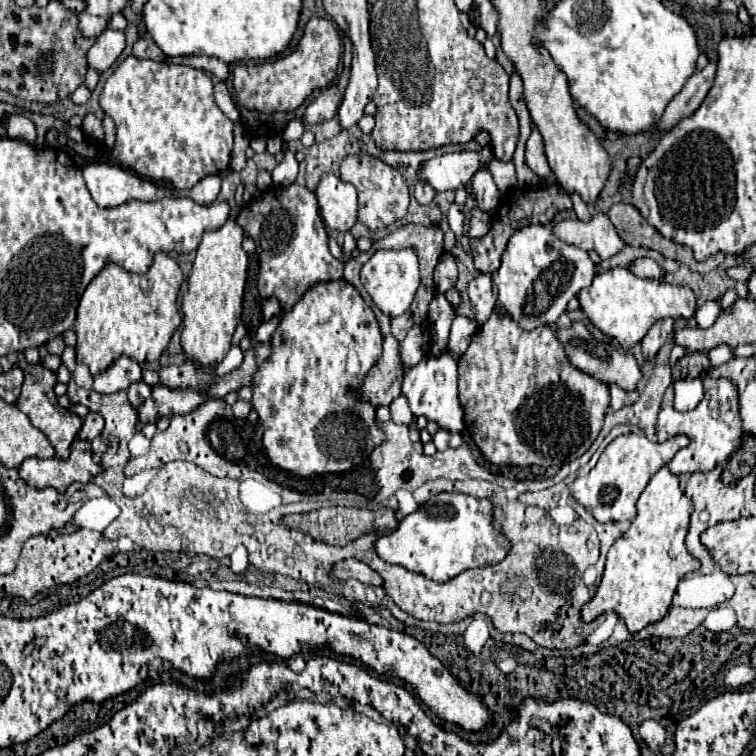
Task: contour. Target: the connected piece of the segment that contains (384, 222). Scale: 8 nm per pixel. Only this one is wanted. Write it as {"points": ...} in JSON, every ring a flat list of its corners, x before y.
{"points":[[368,154,346,156,340,164,340,178,344,182,350,182,358,190,358,220,366,224,370,230,384,230,392,222,406,216,410,204,408,184,402,178,400,170,394,170,380,158]]}

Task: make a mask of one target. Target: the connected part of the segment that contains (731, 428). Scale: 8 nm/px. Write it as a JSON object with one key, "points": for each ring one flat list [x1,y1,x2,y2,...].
{"points":[[704,378,704,398,702,402,690,410,690,412,678,412,674,410,674,390,672,386,666,390,662,408,658,412,658,426,656,436,658,442,668,440,676,434,686,434,690,438,690,444,676,452,676,456,670,460,668,468,672,474,694,474,694,472,706,472,712,470,716,464,722,464,730,458,730,454,740,446,742,442,742,418,738,412,738,388,728,378]]}

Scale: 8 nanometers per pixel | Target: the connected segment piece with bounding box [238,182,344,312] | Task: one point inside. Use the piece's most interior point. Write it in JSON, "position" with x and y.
{"position":[291,240]}

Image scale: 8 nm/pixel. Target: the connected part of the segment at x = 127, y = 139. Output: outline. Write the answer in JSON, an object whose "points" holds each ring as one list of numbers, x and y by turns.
{"points":[[128,56,120,62,120,68,104,84,104,114,116,124,118,142,112,148,116,160,132,168,144,178,152,178,160,184,170,184,176,190,196,186,210,174,220,174,230,168,230,154,234,146,234,122,222,114,214,102,214,84,210,74,190,66,162,64,154,60,140,60]]}

